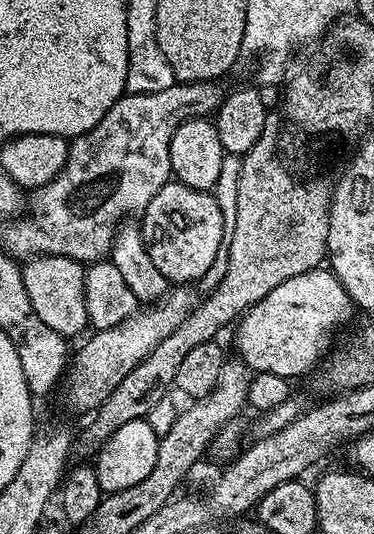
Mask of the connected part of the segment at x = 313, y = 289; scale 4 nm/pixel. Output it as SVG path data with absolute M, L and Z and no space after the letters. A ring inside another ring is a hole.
M331 269L302 272L302 276L286 280L286 284L278 284L270 296L262 296L258 304L244 311L235 327L239 355L255 373L274 372L274 376L297 380L323 357L330 331L353 308L352 298Z

